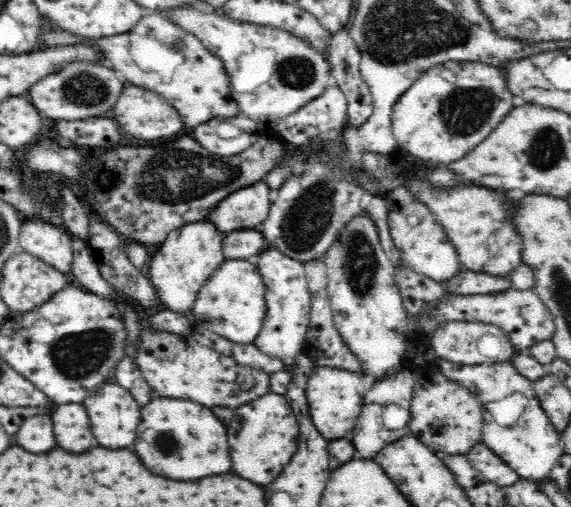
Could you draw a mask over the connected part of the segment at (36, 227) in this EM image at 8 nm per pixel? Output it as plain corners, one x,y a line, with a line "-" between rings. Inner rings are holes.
24,219
19,233
20,251
40,258
60,273
69,274
73,264
72,238
66,230
40,219

